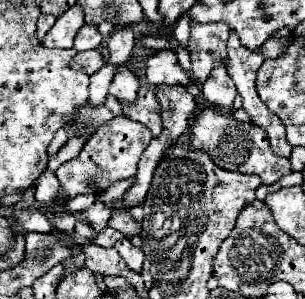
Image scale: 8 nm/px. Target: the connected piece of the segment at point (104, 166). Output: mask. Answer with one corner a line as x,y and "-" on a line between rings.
124,116
102,124
86,140
86,144
78,156
74,160
68,160
66,164
62,164
56,170
60,186
64,188
64,192
68,192
68,198
74,198
78,194
94,194
96,196
118,180
134,178
140,154
148,146
148,140
152,140
152,134
148,132
148,128
140,122
128,120

